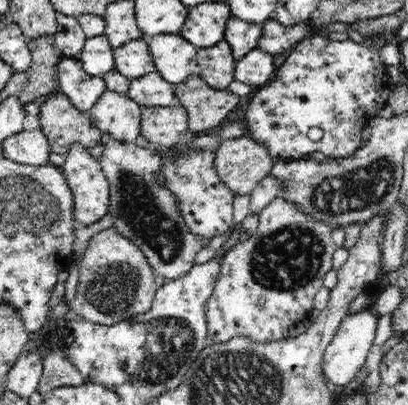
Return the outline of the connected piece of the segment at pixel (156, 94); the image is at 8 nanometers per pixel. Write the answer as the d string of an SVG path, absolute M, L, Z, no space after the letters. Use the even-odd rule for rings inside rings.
M156 70L141 78L131 79L126 95L141 107L180 104L175 97L174 86L166 82Z

